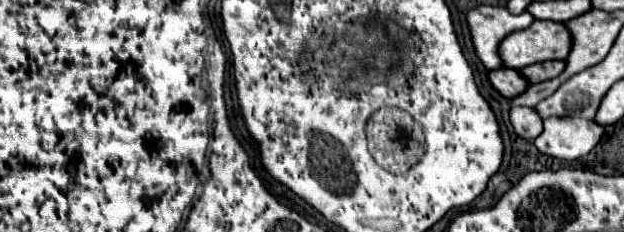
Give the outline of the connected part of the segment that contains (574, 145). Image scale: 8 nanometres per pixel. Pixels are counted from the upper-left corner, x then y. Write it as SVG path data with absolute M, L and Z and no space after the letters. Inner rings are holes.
M548 117L544 131L534 139L540 153L558 159L578 159L588 155L604 135L604 127L582 117Z

